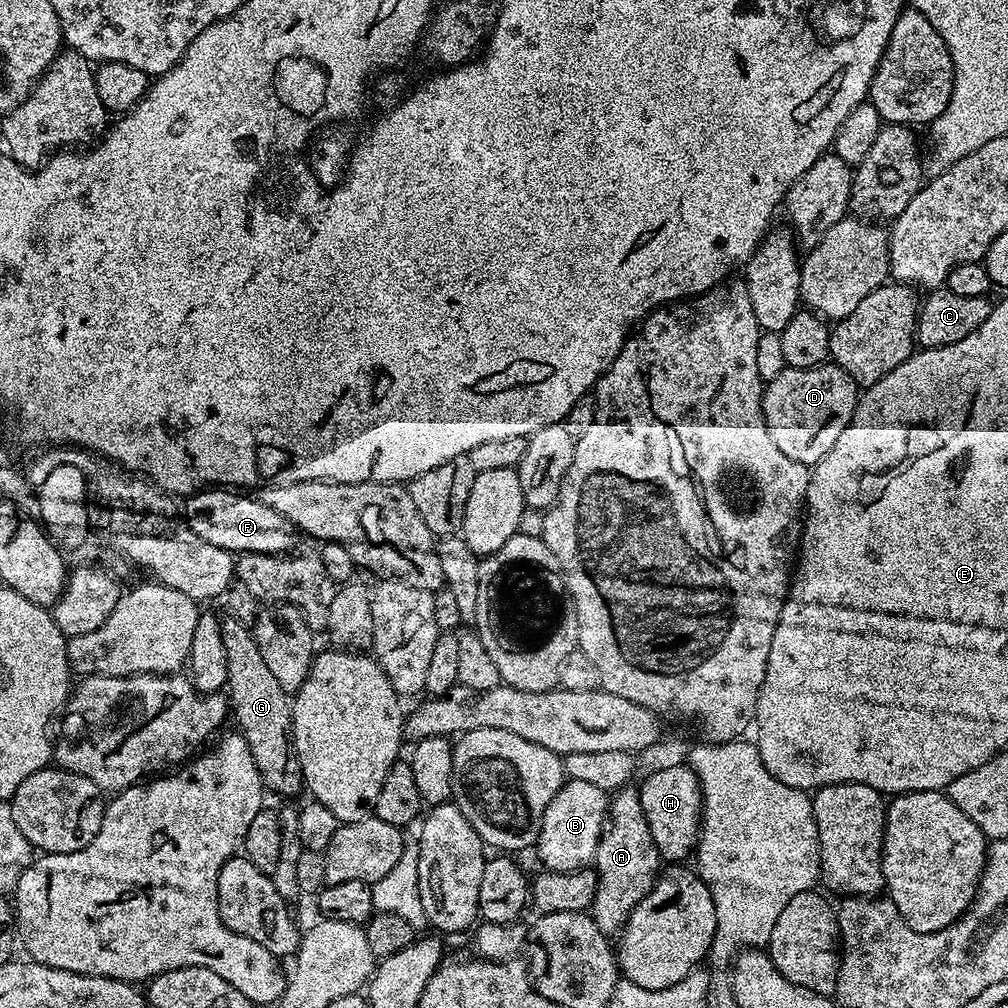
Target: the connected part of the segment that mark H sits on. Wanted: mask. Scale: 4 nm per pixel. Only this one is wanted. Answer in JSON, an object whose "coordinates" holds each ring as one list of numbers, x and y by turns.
{"coordinates":[[680,762,680,764,672,764,669,768,660,768,657,772,652,772,644,780,644,785,639,785,638,788,640,794,640,801,642,802,642,810,646,814,646,822,650,826,650,834,654,834,654,846,658,846,658,854,660,855,661,861,664,862,684,862,684,860,693,855,694,849,700,842,700,822,702,819,702,797,700,794,700,779,695,776,692,769,688,767,687,763]]}

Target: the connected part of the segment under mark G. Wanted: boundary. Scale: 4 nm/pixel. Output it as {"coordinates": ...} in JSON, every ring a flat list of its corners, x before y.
{"coordinates":[[230,614,221,619,220,625,228,662,226,692,230,697,230,712,234,720,236,716,235,727,246,738,250,754,254,754,254,766,258,766,258,774,265,789,269,793,288,796,284,798,296,798,292,796,302,792,302,777,292,741,292,700,289,693,278,686,278,678,274,678,273,672,266,666,253,629,242,626,242,622]]}

